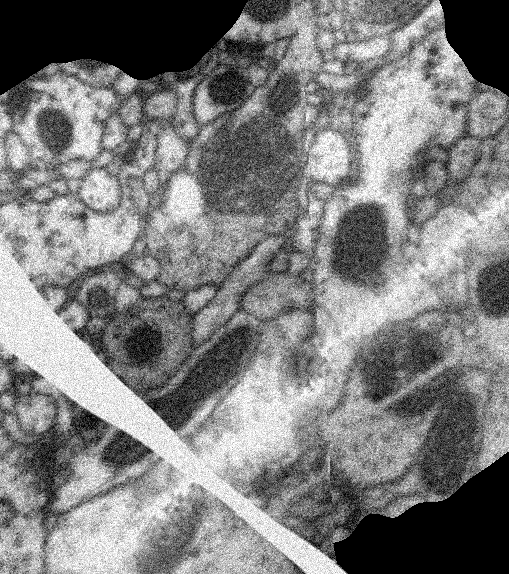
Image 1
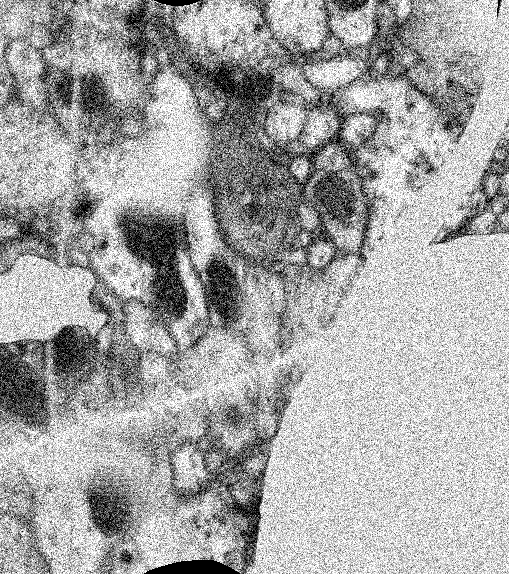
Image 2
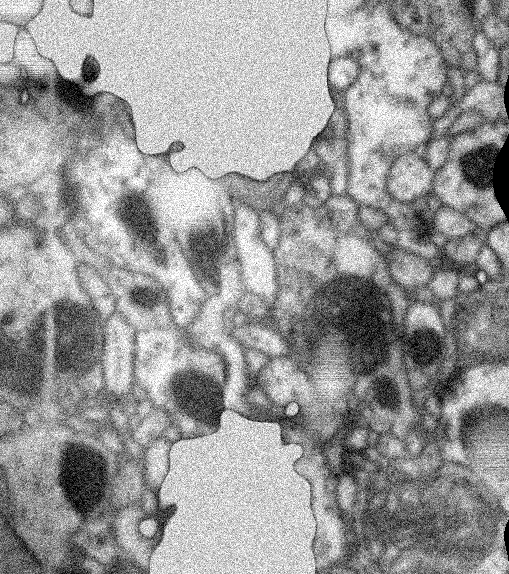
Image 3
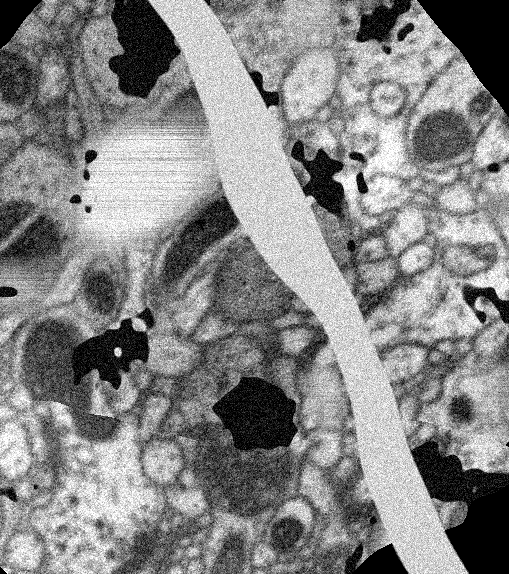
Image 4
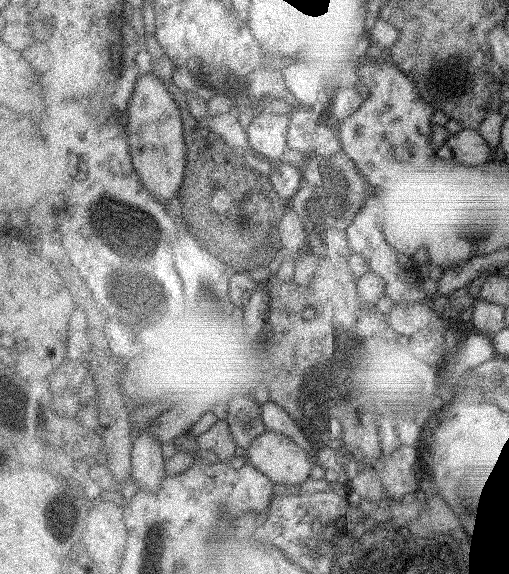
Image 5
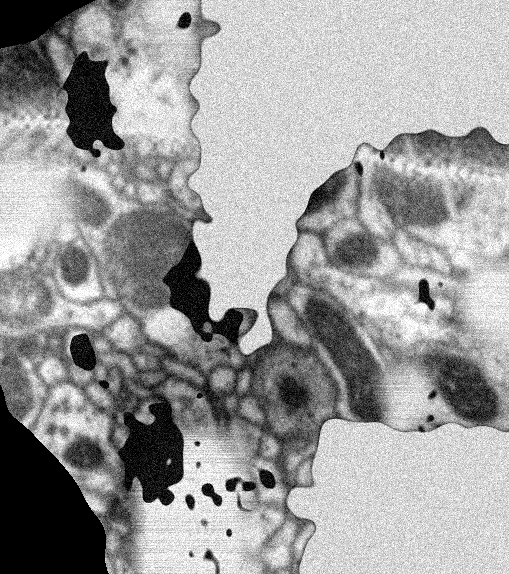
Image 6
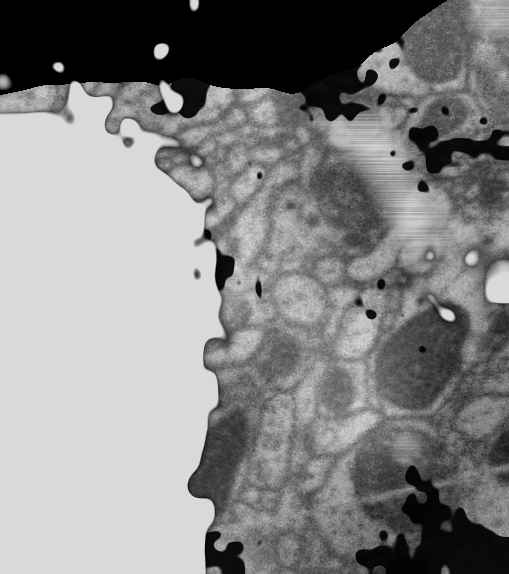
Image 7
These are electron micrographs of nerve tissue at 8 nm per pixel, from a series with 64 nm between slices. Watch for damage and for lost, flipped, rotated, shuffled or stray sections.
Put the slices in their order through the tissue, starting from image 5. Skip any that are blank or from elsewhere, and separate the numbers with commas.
5, 2, 3, 1, 6, 4, 7

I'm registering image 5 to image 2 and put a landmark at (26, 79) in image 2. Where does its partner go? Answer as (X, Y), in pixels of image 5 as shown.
(5, 79)

